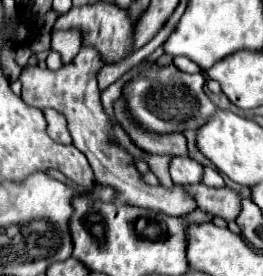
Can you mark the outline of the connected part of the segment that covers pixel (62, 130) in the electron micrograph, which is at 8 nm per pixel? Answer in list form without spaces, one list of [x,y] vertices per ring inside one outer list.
[[[46,108],[44,110],[46,114],[46,120],[48,120],[48,136],[60,144],[72,144],[72,136],[68,132],[68,126],[66,126],[66,120],[60,112],[52,110],[52,108]]]

